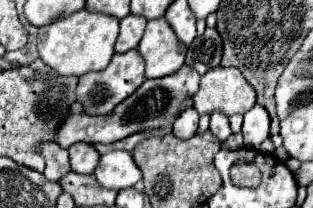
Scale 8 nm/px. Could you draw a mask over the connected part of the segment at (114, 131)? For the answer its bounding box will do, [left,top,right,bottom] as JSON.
[56,65,200,149]

